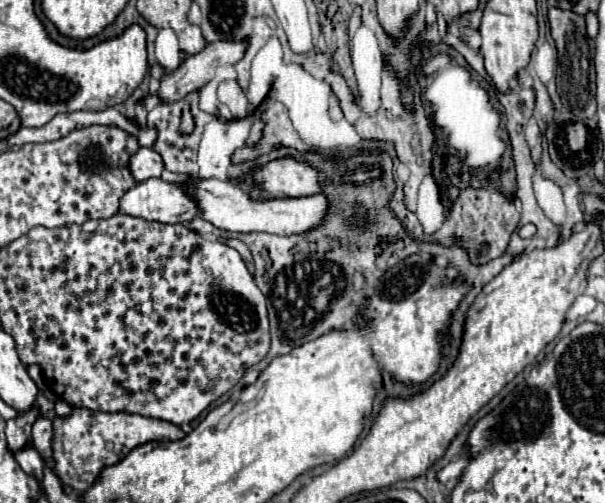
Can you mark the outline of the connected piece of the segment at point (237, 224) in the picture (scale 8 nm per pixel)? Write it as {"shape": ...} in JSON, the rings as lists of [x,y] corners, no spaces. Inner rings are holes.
{"shape":[[[183,177],[183,183],[197,183],[197,203],[201,203],[201,219],[213,223],[219,229],[225,231],[237,231],[237,233],[251,233],[251,231],[265,231],[275,235],[295,235],[305,233],[313,227],[317,227],[323,221],[323,215],[329,207],[329,201],[323,193],[309,195],[305,199],[261,199],[261,203],[253,203],[241,187],[233,181],[219,181],[219,179],[201,179],[201,177]]]}

